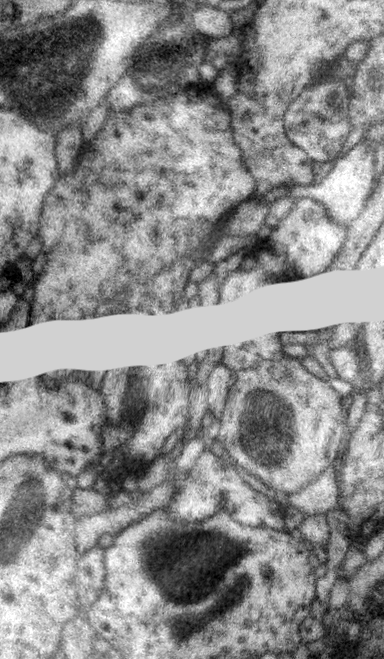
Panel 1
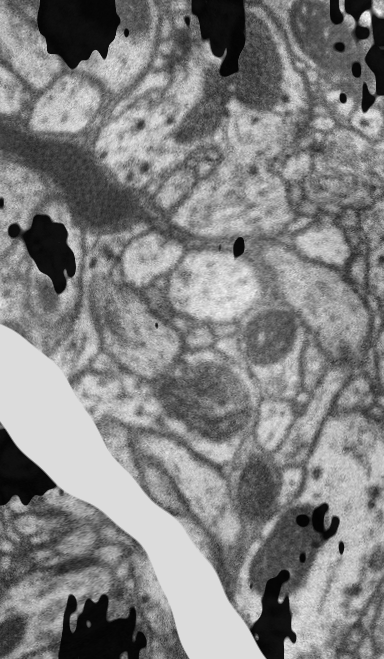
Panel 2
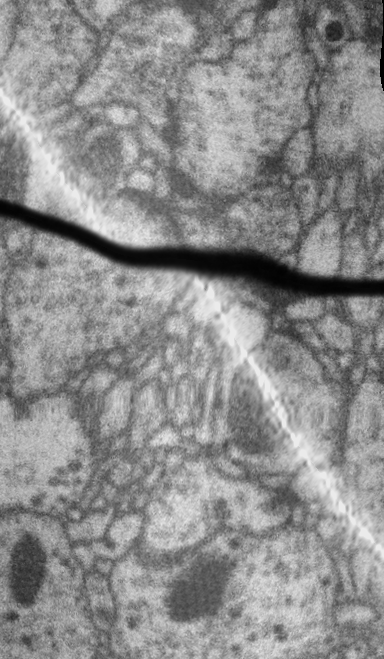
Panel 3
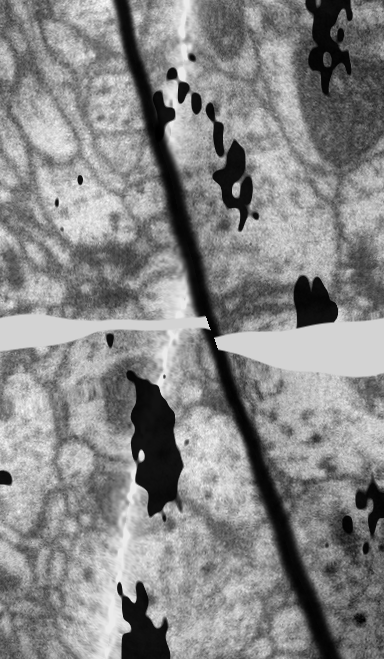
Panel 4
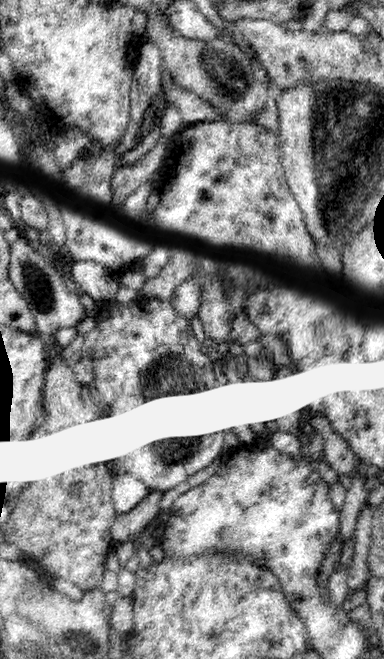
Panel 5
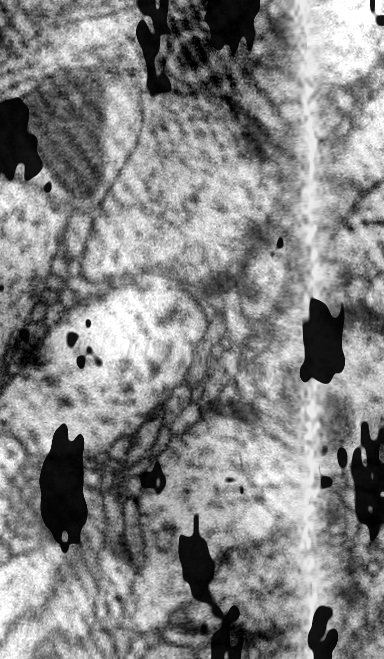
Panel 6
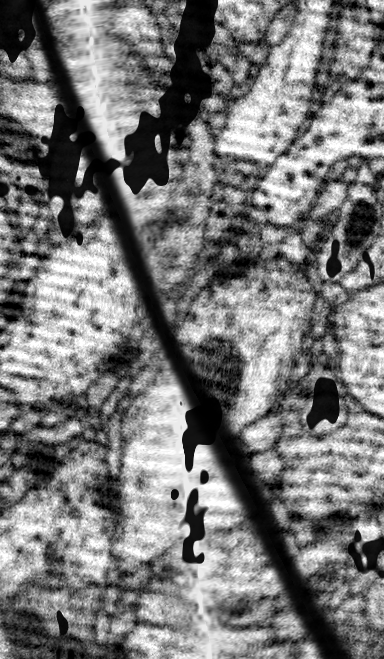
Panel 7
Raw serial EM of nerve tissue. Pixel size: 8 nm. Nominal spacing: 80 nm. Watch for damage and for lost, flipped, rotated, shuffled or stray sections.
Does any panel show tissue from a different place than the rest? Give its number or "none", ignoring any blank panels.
2

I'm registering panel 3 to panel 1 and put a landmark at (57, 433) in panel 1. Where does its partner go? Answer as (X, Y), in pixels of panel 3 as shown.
(36, 474)

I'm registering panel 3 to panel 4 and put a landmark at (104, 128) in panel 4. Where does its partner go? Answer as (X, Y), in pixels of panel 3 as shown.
(277, 240)

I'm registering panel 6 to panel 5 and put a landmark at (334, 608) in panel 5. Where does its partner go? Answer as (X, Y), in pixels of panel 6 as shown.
(141, 587)

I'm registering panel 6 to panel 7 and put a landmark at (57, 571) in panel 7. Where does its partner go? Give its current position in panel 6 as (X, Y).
(79, 610)

